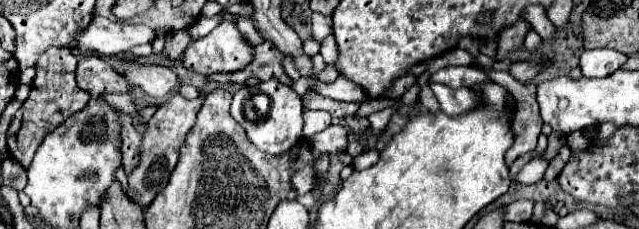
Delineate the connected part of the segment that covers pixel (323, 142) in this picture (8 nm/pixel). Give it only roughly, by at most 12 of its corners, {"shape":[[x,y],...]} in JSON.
{"shape":[[339,125],[307,137],[313,159],[347,149]]}

